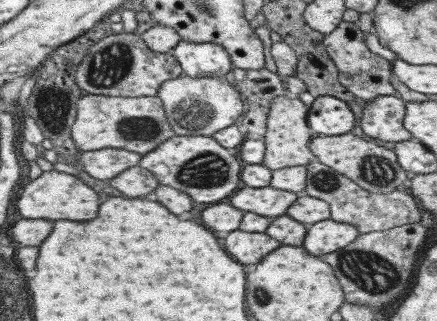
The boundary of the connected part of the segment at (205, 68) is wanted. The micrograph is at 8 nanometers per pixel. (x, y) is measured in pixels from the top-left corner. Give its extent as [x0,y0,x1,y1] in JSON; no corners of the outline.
[169,39,232,76]

